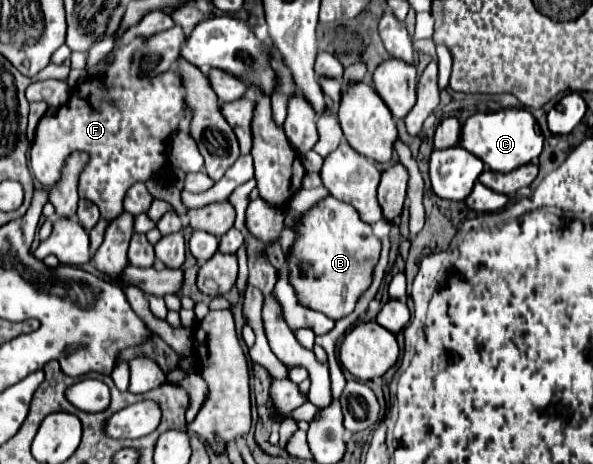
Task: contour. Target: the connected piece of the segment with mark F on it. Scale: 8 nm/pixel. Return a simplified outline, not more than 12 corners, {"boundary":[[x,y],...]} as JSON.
{"boundary":[[122,48],[30,148],[46,188],[88,152],[80,198],[106,220],[132,184],[166,174],[186,118],[174,70],[138,78]]}

